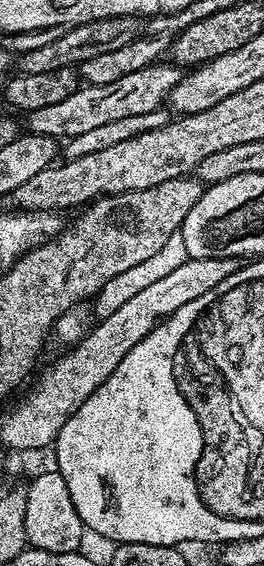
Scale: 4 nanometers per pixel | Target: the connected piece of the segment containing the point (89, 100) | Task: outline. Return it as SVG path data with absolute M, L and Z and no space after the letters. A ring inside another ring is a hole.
M158 63L144 70L137 70L127 77L104 86L94 84L84 85L83 88L59 98L56 105L45 106L44 109L31 111L27 114L27 130L31 134L52 136L57 139L67 139L87 133L92 129L107 125L125 117L146 117L167 100L167 95L180 81L182 71L172 63Z

